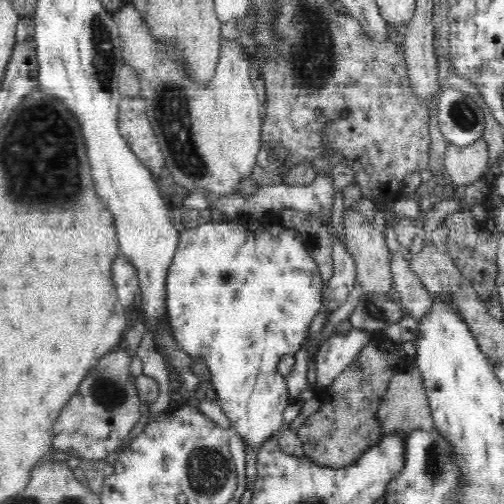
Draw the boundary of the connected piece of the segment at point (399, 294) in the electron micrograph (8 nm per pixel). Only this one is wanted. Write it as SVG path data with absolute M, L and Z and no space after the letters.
M400 250L389 256L393 275L393 294L399 299L406 314L419 320L429 313L435 300L410 269L409 262L402 253Z

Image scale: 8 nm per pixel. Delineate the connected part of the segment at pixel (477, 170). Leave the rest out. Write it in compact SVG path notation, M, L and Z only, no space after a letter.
M483 140L463 147L449 143L444 157L445 174L455 185L464 188L486 177L488 155L488 145Z

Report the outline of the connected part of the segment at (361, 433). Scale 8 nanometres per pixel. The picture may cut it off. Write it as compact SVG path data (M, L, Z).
M376 342L368 344L356 360L344 368L326 390L315 389L315 396L321 401L314 424L308 420L297 429L303 451L312 462L320 466L343 467L359 460L371 446L378 445L384 436L382 422L376 418L383 396L388 390L392 377L398 373L392 368L392 358L380 356L380 346Z

